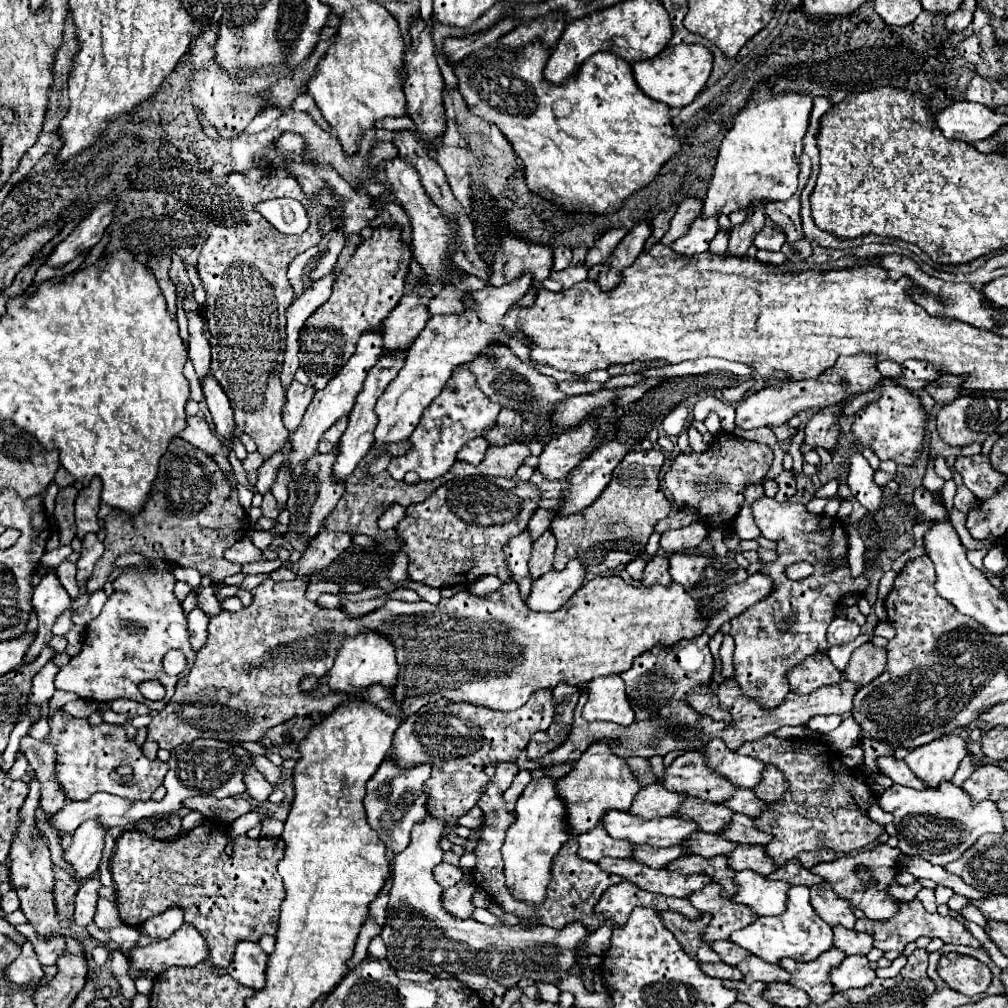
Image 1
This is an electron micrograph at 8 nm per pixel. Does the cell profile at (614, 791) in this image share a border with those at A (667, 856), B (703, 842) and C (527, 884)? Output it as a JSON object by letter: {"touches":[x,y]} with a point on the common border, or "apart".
{"A":"apart","B":"apart","C":{"touches":[564,808]}}

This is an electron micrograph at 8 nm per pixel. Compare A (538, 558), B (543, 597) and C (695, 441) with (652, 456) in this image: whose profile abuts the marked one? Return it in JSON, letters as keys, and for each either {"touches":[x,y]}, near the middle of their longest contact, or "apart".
{"A":{"touches":[555,547]},"B":{"touches":[568,562]},"C":"apart"}

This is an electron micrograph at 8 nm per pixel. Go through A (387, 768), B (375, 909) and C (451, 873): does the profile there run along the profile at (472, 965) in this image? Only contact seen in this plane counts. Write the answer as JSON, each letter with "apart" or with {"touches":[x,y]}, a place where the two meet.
{"A":{"touches":[410,837]},"B":{"touches":[387,902]},"C":{"touches":[434,876]}}

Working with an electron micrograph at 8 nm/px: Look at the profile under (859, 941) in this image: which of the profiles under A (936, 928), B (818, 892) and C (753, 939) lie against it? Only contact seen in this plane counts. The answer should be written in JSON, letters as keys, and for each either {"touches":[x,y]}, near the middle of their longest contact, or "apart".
{"A":{"touches":[867,934]},"B":{"touches":[843,926]},"C":{"touches":[833,935]}}

